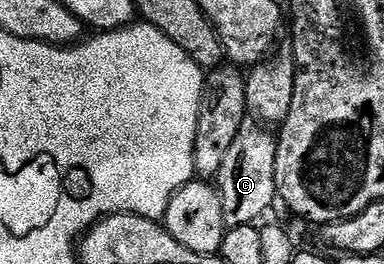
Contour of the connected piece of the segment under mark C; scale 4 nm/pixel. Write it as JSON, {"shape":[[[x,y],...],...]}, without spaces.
{"shape":[[[246,123],[235,135],[235,143],[227,151],[223,158],[223,167],[219,167],[215,178],[217,194],[223,203],[223,219],[228,227],[251,225],[260,222],[265,212],[272,207],[273,201],[278,200],[277,184],[275,183],[275,155],[277,154],[277,137],[266,126],[260,123]]]}

